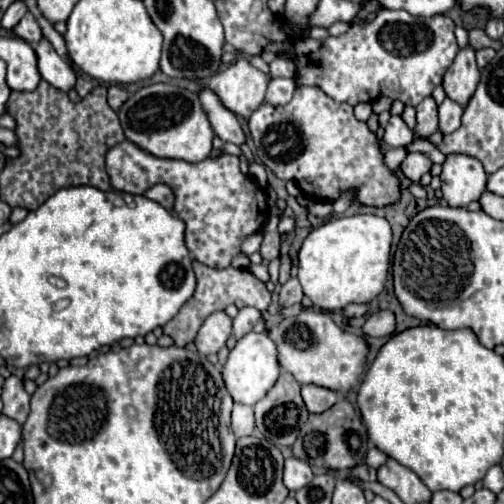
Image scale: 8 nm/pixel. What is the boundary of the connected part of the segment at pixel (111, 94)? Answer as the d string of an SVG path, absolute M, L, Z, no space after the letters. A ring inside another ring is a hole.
M110 85L108 87L108 103L114 111L120 109L120 105L128 99L128 91L124 87L118 87L118 85Z

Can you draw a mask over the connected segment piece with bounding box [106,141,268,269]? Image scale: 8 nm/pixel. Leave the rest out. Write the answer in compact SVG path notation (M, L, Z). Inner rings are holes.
M122 141L106 155L106 171L114 189L140 195L156 183L166 183L174 191L174 213L186 223L184 239L190 255L200 263L224 269L240 253L242 243L258 233L268 219L264 191L240 171L236 155L206 157L200 163L178 159L158 159L130 141Z

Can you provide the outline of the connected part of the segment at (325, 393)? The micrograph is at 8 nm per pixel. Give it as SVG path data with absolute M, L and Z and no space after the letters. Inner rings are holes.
M302 385L302 399L310 413L324 413L336 403L338 395L336 391L330 391L318 385Z

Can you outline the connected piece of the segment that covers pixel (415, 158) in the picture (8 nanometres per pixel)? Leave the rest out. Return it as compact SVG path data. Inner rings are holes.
M408 153L406 159L400 165L400 171L404 177L408 177L412 183L418 183L424 173L428 173L432 167L432 161L424 153Z

